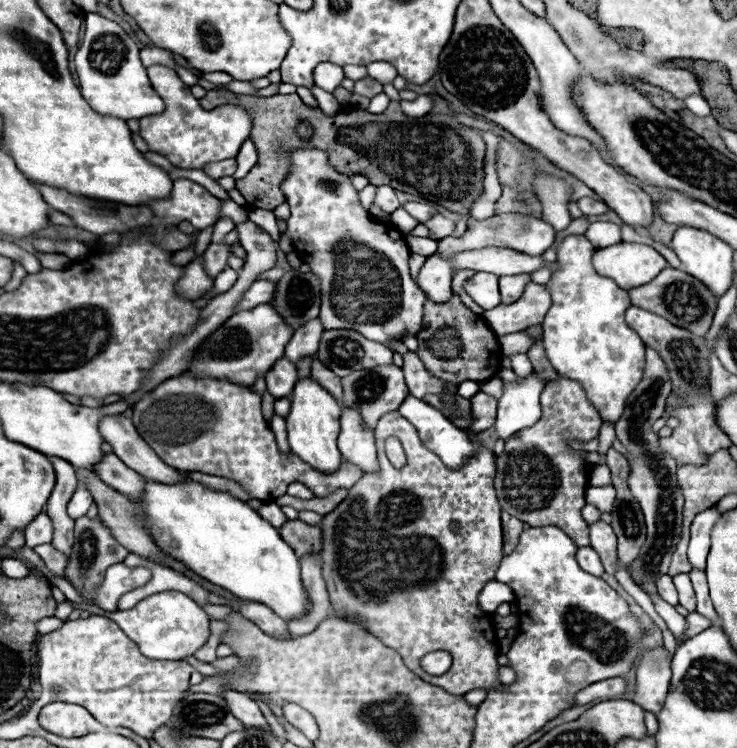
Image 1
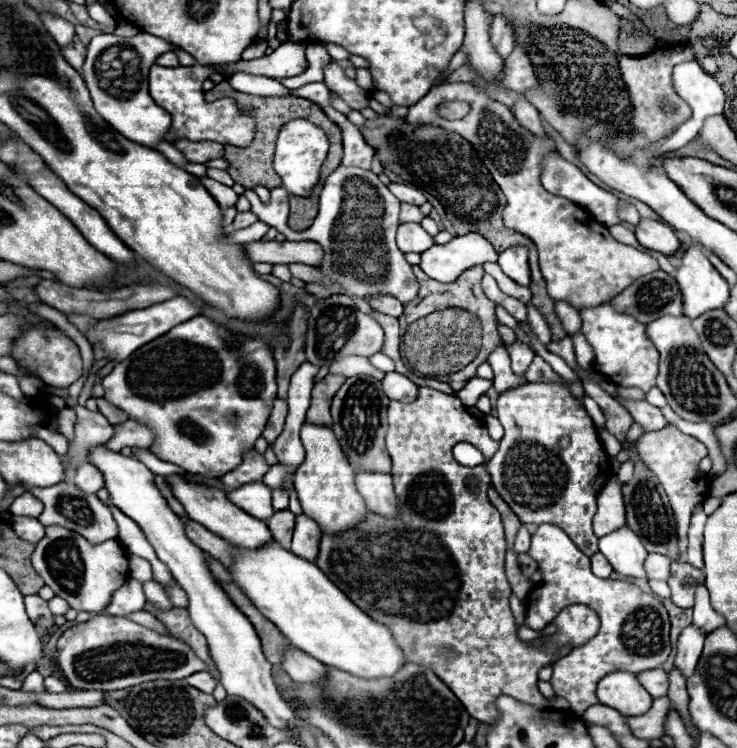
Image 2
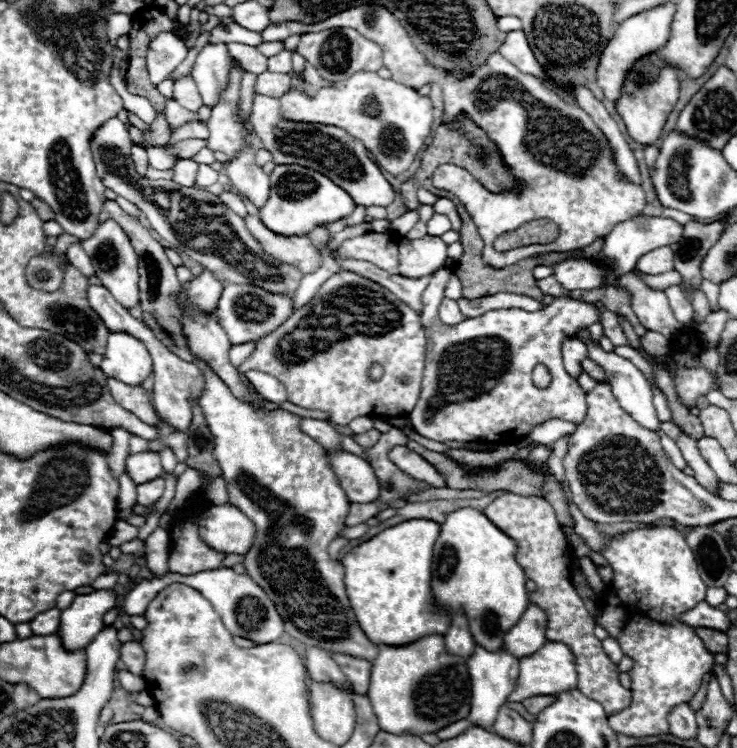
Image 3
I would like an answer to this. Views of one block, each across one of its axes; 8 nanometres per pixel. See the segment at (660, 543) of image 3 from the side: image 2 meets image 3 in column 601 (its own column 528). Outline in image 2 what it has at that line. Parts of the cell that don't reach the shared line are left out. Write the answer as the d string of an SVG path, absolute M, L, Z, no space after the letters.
M552 524L538 526L532 534L532 546L528 554L538 562L544 576L542 584L530 592L526 606L526 626L540 630L552 622L552 618L570 604L586 604L600 616L600 632L588 644L574 648L568 656L554 664L554 676L550 680L554 692L568 700L574 714L582 714L586 708L598 702L596 684L608 672L644 672L654 670L670 656L670 620L662 602L642 592L638 586L624 580L600 580L590 570L590 558L578 550L578 546Z

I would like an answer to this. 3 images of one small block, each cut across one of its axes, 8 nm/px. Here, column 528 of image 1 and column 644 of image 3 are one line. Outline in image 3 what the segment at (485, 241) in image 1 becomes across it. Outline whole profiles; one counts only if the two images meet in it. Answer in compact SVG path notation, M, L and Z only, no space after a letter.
M638 216L636 220L628 220L618 224L606 238L604 238L604 254L612 264L612 270L616 276L628 274L632 272L632 268L636 268L638 258L642 258L644 254L660 248L660 246L670 246L676 240L680 240L684 232L684 226L670 220L670 218L662 218L662 216Z

